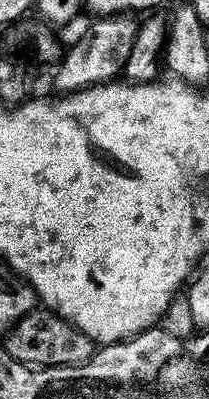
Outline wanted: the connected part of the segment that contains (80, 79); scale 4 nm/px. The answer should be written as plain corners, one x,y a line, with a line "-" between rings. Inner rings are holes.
119,16
99,17
88,32
70,49
65,51
57,65
58,72
54,76
56,92
71,94
92,84
107,83
115,79
124,68
133,49
134,38
138,27
133,17

